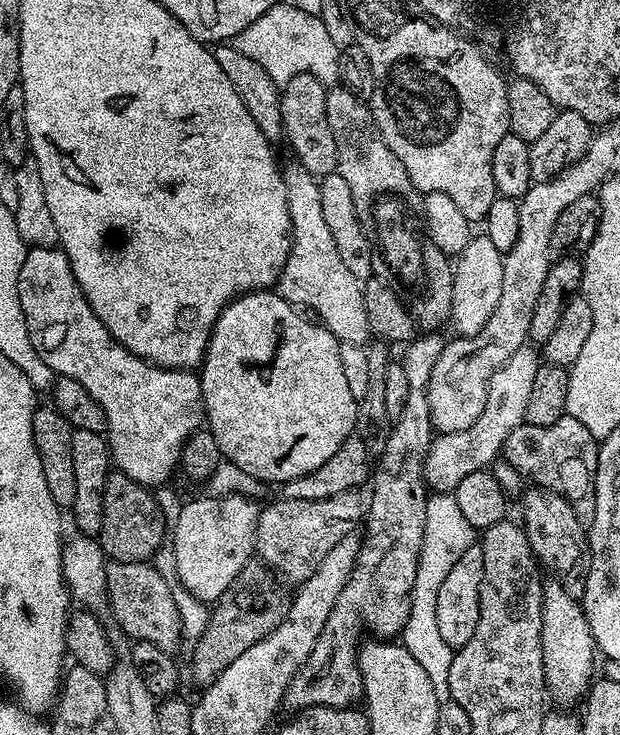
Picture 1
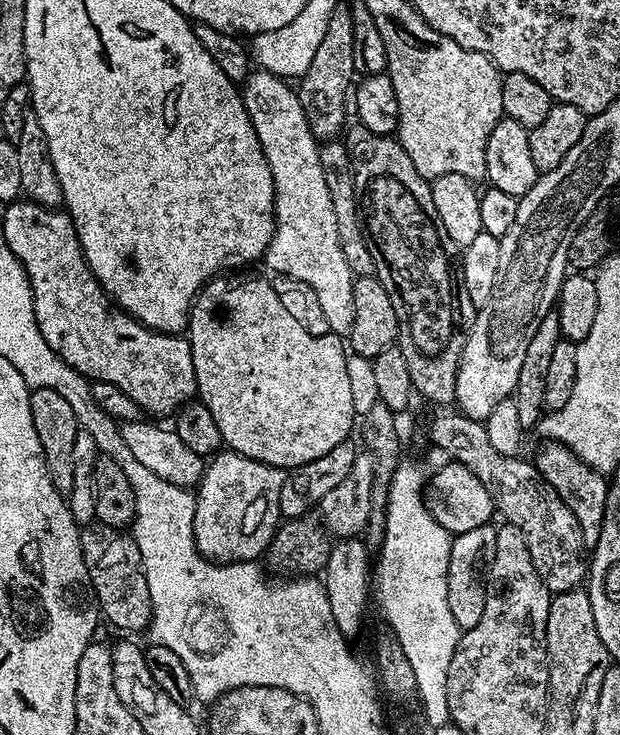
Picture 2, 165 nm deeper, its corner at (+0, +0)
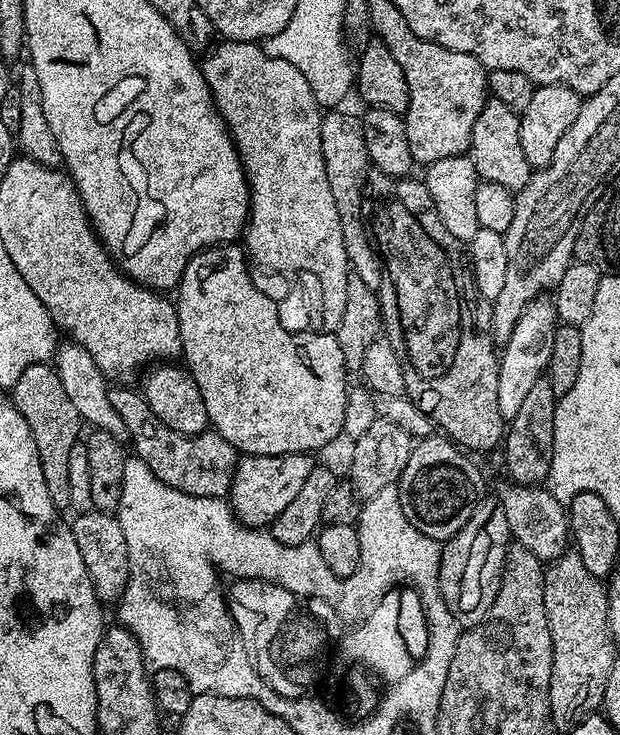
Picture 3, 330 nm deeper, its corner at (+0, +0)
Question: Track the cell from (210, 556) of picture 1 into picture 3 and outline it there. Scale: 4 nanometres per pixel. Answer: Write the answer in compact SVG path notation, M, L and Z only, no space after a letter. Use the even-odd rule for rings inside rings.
M296 453L294 455L284 456L244 456L237 461L236 472L232 479L232 490L230 493L230 507L233 516L240 523L245 524L247 528L264 530L271 525L274 518L278 518L278 514L282 514L282 510L286 510L286 506L290 506L290 502L294 502L298 490L302 490L302 485L306 483L306 478L312 473L314 462L307 453Z

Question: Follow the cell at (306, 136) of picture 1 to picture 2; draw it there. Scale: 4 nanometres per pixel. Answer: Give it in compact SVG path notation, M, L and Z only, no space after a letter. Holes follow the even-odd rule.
M340 2L337 3L334 14L330 14L330 26L326 26L326 35L318 45L314 59L310 61L310 70L306 70L306 74L298 80L302 110L317 141L327 142L341 135L345 127L344 95L347 92L349 95L352 76L354 77L354 24L348 4Z

